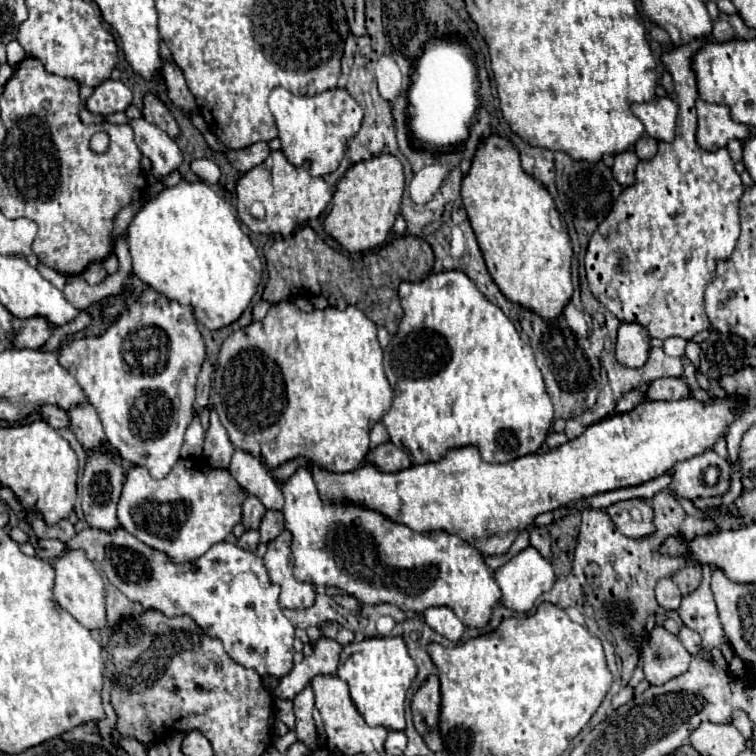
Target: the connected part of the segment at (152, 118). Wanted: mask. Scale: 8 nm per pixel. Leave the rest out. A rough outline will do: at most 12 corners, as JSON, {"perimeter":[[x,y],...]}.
{"perimeter":[[145,96],[143,116],[173,140],[181,130],[163,102]]}

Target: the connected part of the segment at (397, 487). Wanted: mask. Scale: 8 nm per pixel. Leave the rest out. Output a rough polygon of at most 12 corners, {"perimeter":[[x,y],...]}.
{"perimeter":[[733,396],[647,400],[563,446],[475,446],[385,474],[319,470],[327,504],[503,556],[543,514],[663,476],[725,436]]}

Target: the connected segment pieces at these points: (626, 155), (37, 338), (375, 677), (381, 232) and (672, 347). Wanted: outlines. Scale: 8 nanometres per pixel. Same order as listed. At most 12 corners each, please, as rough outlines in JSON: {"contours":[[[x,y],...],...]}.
{"contours":[[[633,150],[615,156],[613,176],[625,188],[635,180],[639,160]],[[43,316],[13,318],[13,348],[41,348],[53,332]],[[399,636],[343,646],[337,676],[369,726],[405,730],[417,666]],[[379,154],[337,182],[323,222],[347,252],[381,246],[403,166]],[[667,338],[663,352],[675,358],[685,354],[683,338]]]}

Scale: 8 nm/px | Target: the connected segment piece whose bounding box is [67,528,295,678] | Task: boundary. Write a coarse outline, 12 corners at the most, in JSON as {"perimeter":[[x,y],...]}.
{"perimeter":[[125,528],[81,548],[129,600],[191,616],[259,676],[293,668],[295,628],[263,560],[213,544],[171,564]]}

